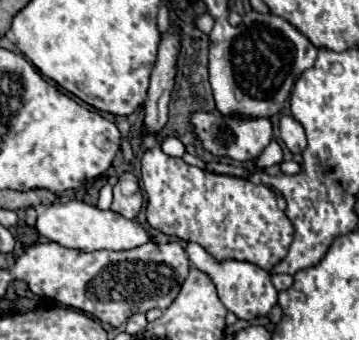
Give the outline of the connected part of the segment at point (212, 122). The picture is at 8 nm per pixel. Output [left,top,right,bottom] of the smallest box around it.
[192,113,272,161]

